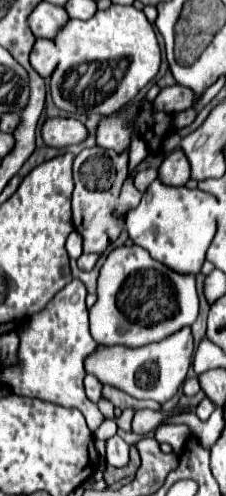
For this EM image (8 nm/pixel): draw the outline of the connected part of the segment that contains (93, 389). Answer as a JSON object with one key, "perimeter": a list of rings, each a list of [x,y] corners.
{"perimeter":[[[91,374],[86,375],[83,383],[87,397],[92,402],[98,403],[98,399],[100,399],[100,395],[102,395],[102,383]]]}

